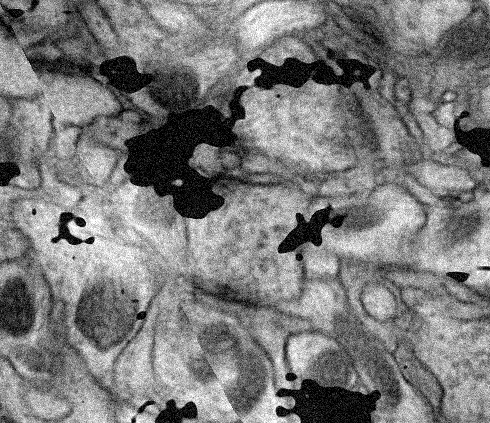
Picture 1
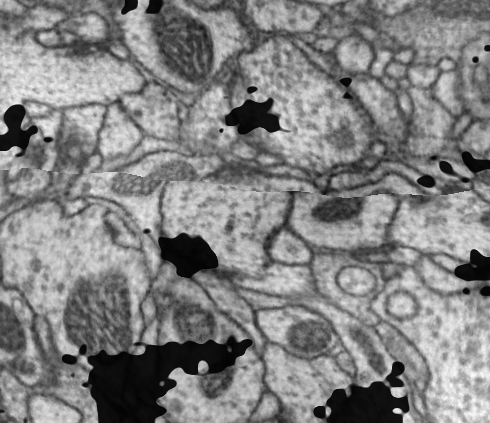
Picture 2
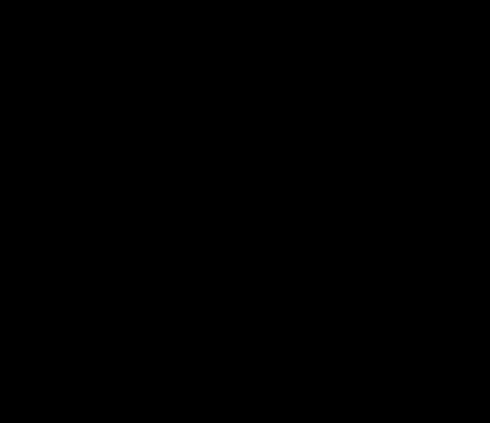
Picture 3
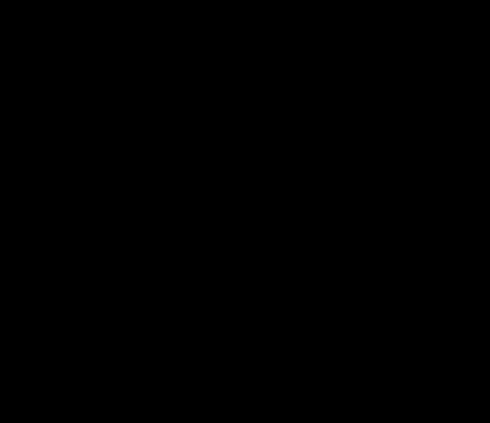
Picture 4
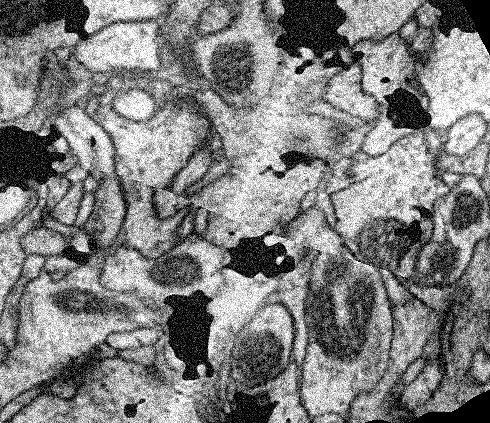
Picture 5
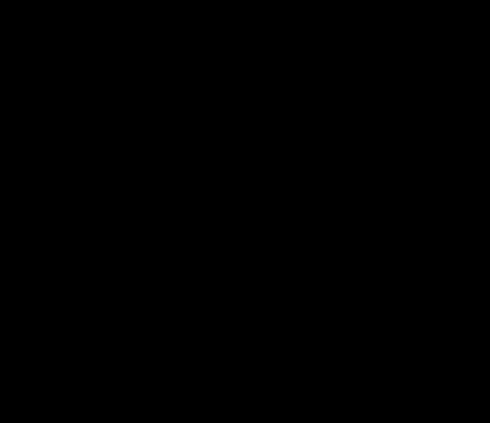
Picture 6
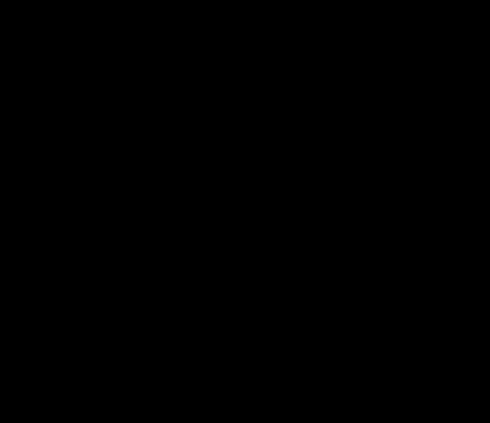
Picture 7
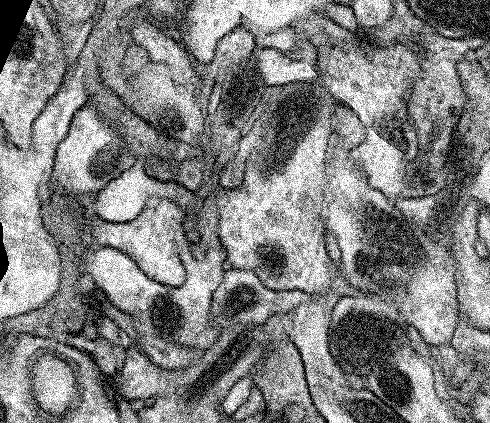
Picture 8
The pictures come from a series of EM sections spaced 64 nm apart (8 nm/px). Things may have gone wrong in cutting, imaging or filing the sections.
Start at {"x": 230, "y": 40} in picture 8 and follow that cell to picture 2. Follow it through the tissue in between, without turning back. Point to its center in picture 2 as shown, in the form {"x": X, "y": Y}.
{"x": 155, "y": 110}

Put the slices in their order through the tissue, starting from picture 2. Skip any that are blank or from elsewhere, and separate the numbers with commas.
2, 1, 5, 8

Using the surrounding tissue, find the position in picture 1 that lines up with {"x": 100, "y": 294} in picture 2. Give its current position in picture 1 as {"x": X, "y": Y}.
{"x": 116, "y": 284}

